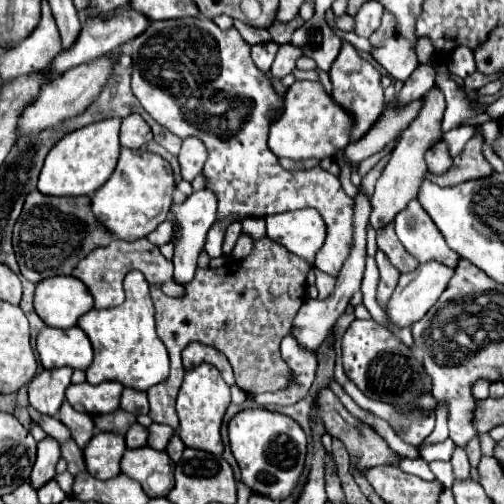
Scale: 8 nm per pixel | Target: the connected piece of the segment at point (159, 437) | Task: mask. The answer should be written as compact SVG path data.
M151 423L147 445L153 447L153 449L163 451L163 449L167 447L171 435L173 435L173 429L171 429L171 427L167 427L167 425L159 425L159 423Z

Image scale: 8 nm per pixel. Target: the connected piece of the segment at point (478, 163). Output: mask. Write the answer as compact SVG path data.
M477 135L471 141L467 141L465 149L453 159L453 165L447 173L443 175L435 175L429 173L425 175L425 179L441 185L441 187L451 187L451 185L459 185L463 181L471 181L471 179L479 179L479 177L487 177L493 173L493 167L487 163L487 159L481 153L481 145L483 145L483 137Z

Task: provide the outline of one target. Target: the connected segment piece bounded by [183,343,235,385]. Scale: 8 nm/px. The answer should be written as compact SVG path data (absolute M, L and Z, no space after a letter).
M189 343L183 351L183 367L189 371L201 363L211 363L211 365L217 365L219 373L223 375L225 383L227 385L235 385L235 379L233 379L233 371L231 371L231 365L227 361L227 357L223 357L223 353L219 353L217 349L209 347L209 345L203 345L203 343Z

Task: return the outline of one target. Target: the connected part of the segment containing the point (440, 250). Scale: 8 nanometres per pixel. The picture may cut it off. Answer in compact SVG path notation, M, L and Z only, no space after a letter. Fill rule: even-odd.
M413 199L401 213L397 213L395 233L407 253L411 253L419 263L437 261L455 269L461 259L455 251L447 249L443 235L439 229L435 229L435 223L417 199Z

